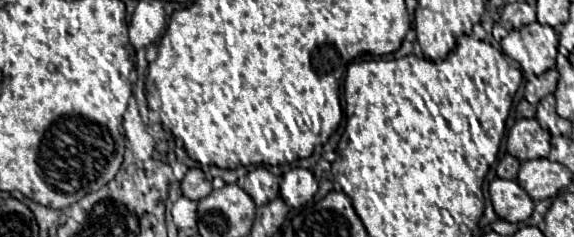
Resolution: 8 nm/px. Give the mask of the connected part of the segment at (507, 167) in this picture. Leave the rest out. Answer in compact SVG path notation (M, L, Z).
M505 155L499 163L497 163L497 175L501 179L517 179L517 173L519 173L519 161L511 155Z

